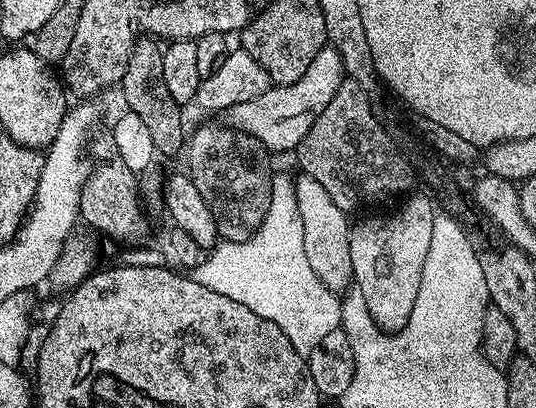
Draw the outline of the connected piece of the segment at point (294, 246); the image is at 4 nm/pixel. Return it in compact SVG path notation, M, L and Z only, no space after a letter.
M277 172L271 181L271 201L261 226L250 239L242 242L228 242L219 240L218 244L209 252L204 263L191 270L190 276L194 282L217 291L220 295L227 295L234 302L243 303L256 315L276 323L284 335L288 336L293 349L302 356L307 356L324 335L339 328L339 298L337 294L324 287L320 279L312 271L307 262L304 248L304 227L300 220L299 204L296 203L295 180L293 176Z

